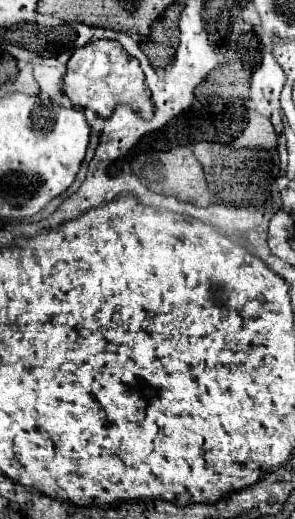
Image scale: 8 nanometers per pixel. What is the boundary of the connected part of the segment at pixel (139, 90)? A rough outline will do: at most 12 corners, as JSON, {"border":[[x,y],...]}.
{"border":[[117,41],[79,47],[63,91],[103,119],[153,117],[139,61]]}

